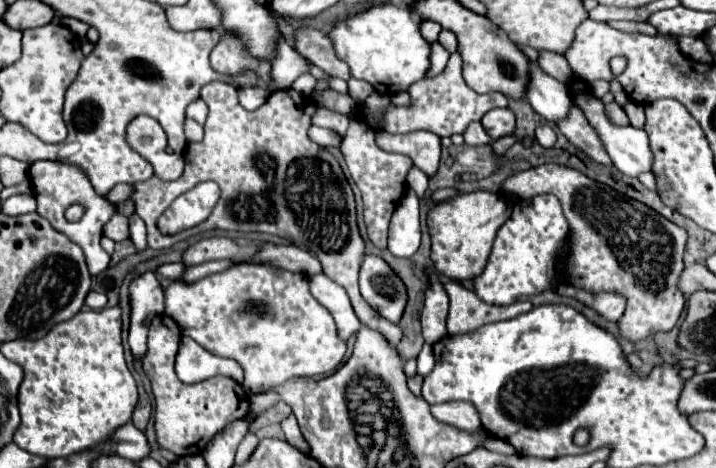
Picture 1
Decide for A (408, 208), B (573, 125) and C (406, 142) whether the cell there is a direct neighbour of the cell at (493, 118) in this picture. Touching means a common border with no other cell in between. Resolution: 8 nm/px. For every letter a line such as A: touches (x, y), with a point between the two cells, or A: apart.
A: apart
B: apart
C: apart

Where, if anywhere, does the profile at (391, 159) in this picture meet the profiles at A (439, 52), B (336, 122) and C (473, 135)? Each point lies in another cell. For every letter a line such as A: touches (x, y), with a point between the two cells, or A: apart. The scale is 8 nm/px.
A: apart
B: touches (347, 128)
C: apart

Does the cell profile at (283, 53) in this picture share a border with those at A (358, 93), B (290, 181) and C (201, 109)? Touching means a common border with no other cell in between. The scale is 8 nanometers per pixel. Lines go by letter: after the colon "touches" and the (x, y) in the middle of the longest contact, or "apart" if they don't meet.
A: apart
B: touches (280, 88)
C: apart

